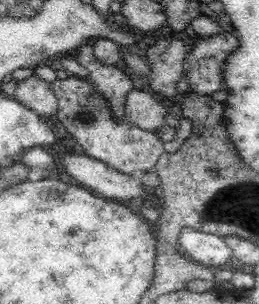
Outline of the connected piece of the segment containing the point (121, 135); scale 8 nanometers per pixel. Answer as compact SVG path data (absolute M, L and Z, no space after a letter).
M69 74L65 79L50 83L57 97L56 117L82 147L86 156L100 160L116 171L132 175L135 171L143 175L154 172L155 165L164 151L164 141L155 132L136 127L125 118L113 117L107 99L87 78Z

